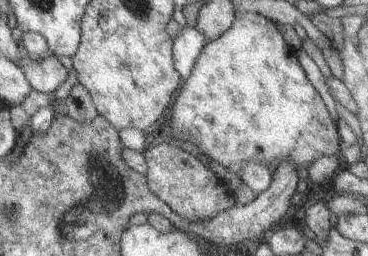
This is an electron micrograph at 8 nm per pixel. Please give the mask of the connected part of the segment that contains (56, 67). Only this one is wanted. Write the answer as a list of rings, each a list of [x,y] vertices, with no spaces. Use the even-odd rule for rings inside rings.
[[[22,50],[19,67],[25,74],[34,95],[38,92],[48,95],[51,92],[55,93],[55,90],[59,89],[68,79],[67,69],[56,55],[49,54],[43,60],[31,60],[26,55],[27,53]]]

